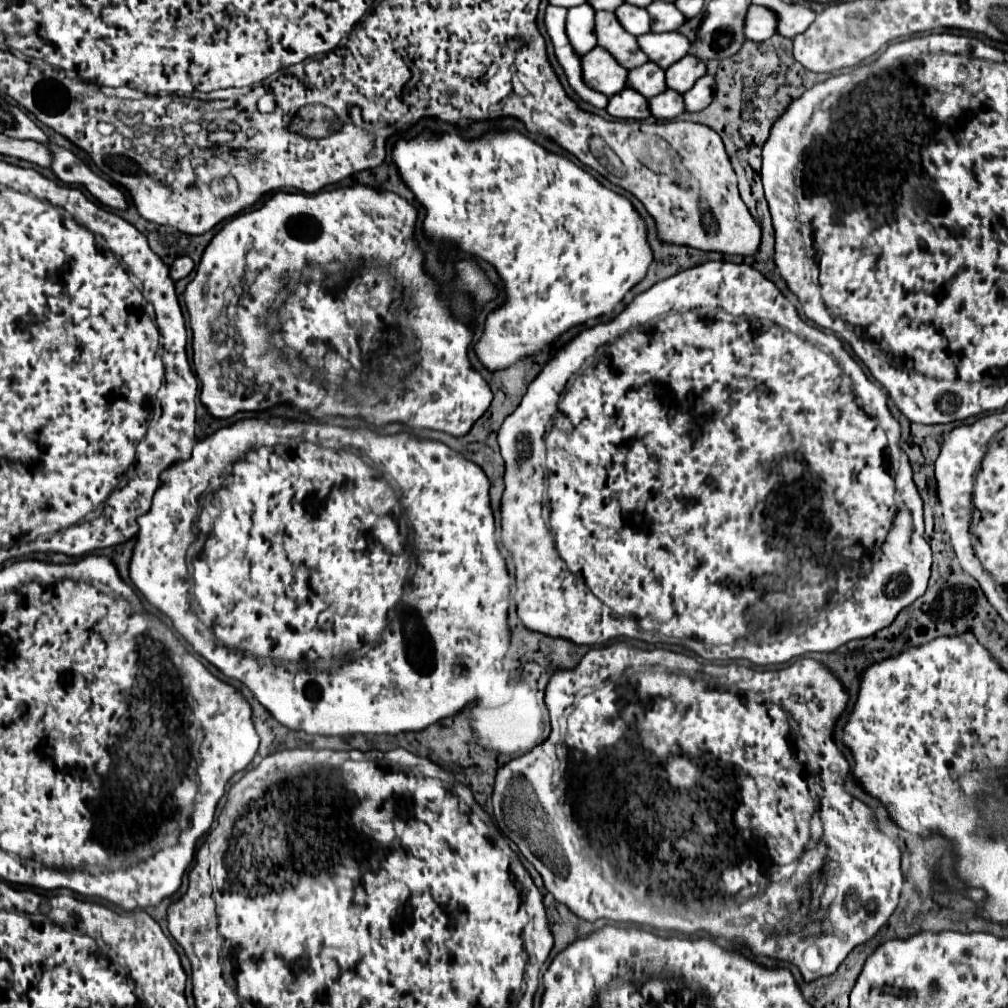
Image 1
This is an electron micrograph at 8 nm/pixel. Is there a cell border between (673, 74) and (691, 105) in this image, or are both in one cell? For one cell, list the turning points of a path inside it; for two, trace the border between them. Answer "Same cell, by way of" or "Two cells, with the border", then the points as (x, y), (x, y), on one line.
Two cells, with the border (683, 94), (686, 93), (686, 91), (689, 91), (694, 86), (694, 83), (696, 83), (696, 81), (700, 79), (700, 77), (703, 77), (707, 74)

